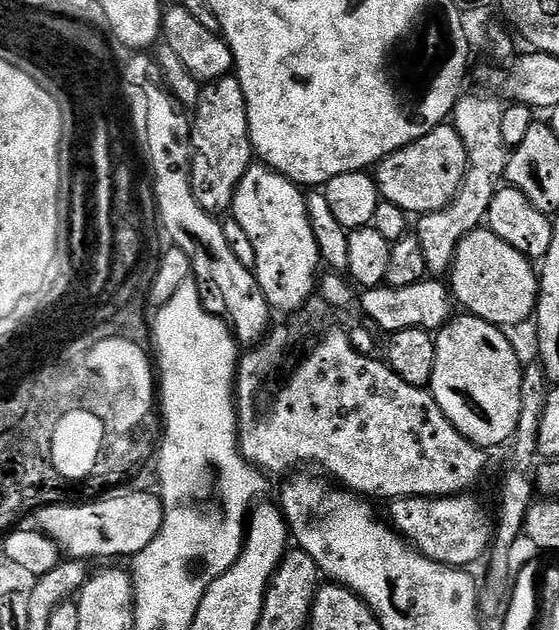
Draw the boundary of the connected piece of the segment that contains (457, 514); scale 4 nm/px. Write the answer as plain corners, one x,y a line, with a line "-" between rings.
472,495
460,496
404,496
392,501
388,505
389,516
387,520
400,535
404,536
408,543
417,551
431,558
437,564
447,564
450,568
464,569
465,564
473,564
477,559
484,557
490,549
491,543
491,516
481,509
477,500
472,500

